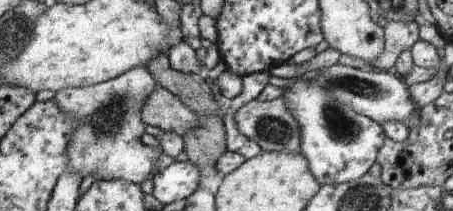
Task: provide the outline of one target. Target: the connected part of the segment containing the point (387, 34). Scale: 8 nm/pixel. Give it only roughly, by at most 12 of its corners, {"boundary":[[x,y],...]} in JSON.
{"boundary":[[389,21],[374,69],[392,72],[419,41],[413,21]]}

